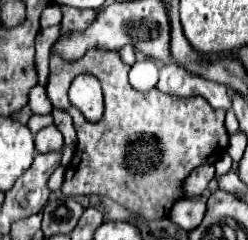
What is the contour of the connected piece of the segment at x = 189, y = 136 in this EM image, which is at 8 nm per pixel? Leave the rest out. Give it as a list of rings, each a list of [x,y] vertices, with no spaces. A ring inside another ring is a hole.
[[[90,49],[82,59],[74,63],[64,63],[58,57],[50,57],[50,77],[46,85],[46,95],[56,109],[62,109],[72,115],[74,129],[78,133],[76,153],[66,167],[66,179],[62,185],[62,193],[68,197],[76,195],[106,195],[126,207],[128,211],[142,215],[144,219],[162,219],[170,213],[172,205],[182,199],[182,181],[188,173],[204,163],[216,163],[226,147],[228,133],[224,129],[224,111],[216,111],[208,105],[204,97],[170,97],[160,89],[150,89],[146,93],[138,93],[128,83],[128,65],[118,57],[116,51]],[[80,73],[90,73],[100,79],[104,91],[104,115],[100,121],[88,121],[80,109],[76,109],[68,99],[68,87],[72,79]]]

